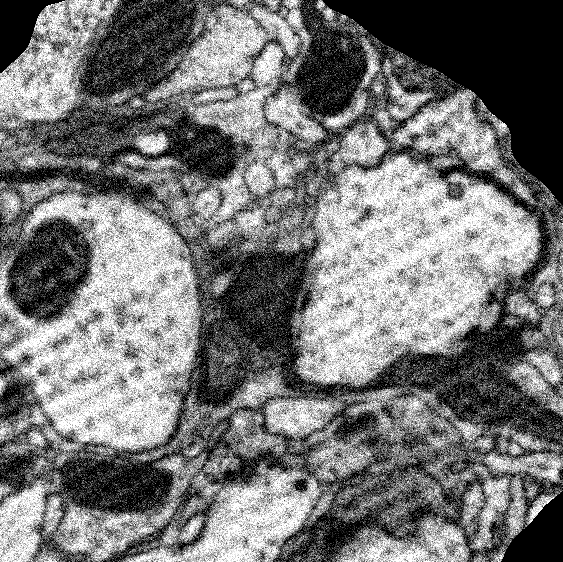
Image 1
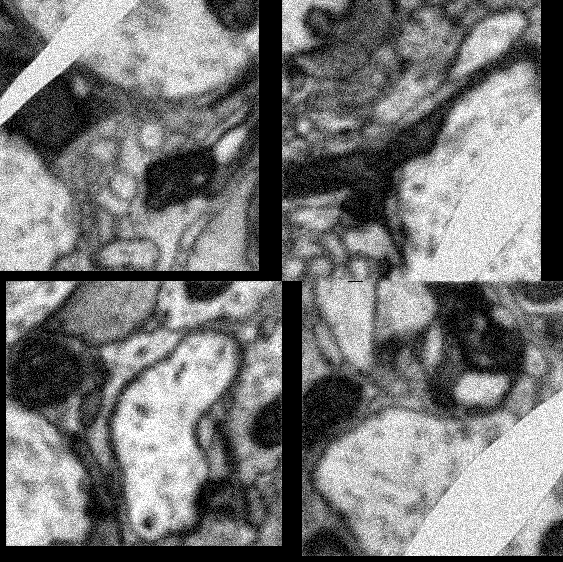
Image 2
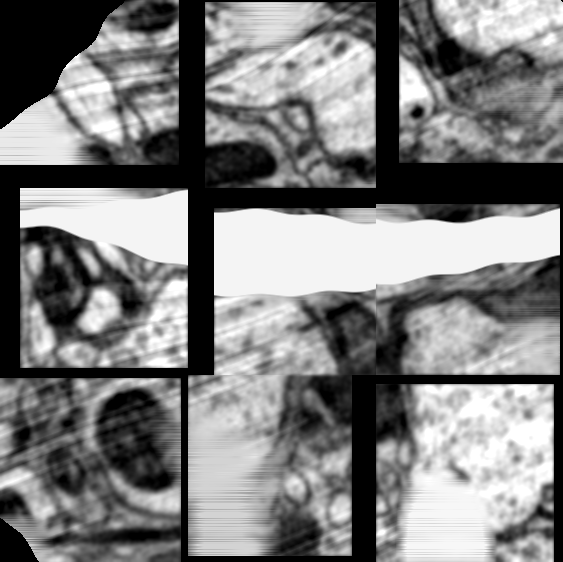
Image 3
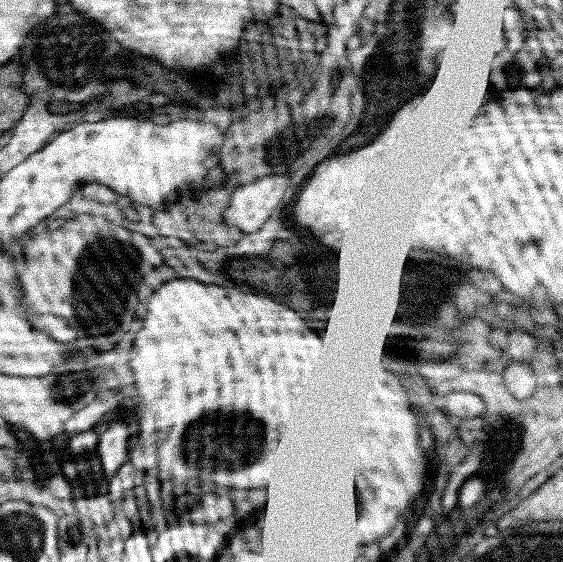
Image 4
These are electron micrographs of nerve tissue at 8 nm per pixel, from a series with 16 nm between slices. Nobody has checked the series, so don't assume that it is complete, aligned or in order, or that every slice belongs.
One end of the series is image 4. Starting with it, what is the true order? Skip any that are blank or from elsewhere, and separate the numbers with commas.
4, 3, 1, 2

